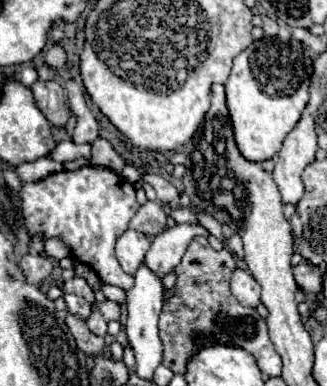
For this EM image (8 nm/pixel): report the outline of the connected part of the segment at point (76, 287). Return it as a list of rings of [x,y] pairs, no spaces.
[[[70,278],[70,280],[66,280],[64,282],[64,290],[66,292],[72,292],[72,294],[78,294],[78,296],[82,296],[86,300],[90,300],[90,304],[96,302],[94,300],[94,292],[92,292],[92,288],[88,286],[88,282],[84,278]]]

